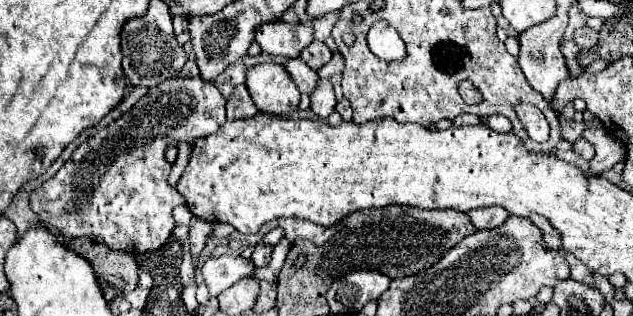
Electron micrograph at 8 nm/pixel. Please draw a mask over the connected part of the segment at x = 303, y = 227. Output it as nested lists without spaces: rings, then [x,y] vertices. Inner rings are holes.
[[[286,218],[286,220],[280,220],[280,226],[284,228],[286,238],[290,242],[302,238],[302,240],[314,242],[316,246],[322,246],[330,236],[334,236],[334,232],[338,232],[342,228],[342,222],[336,224],[334,228],[326,228],[326,226],[318,226],[314,222],[300,220],[300,218]]]

